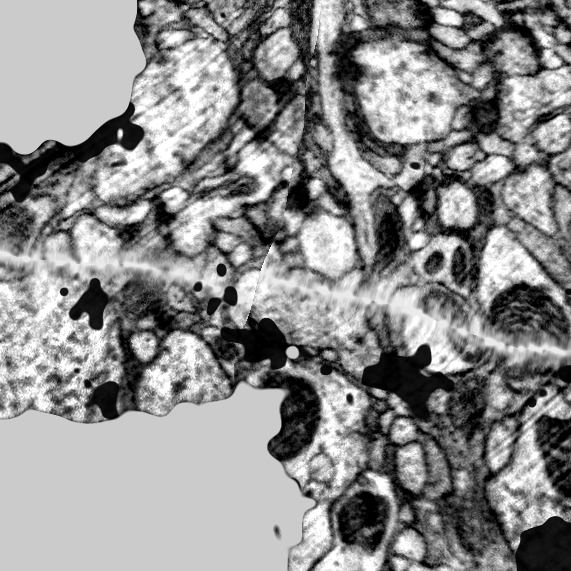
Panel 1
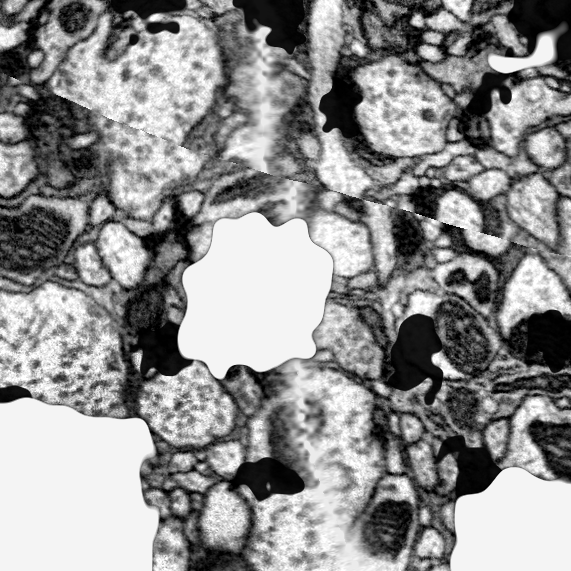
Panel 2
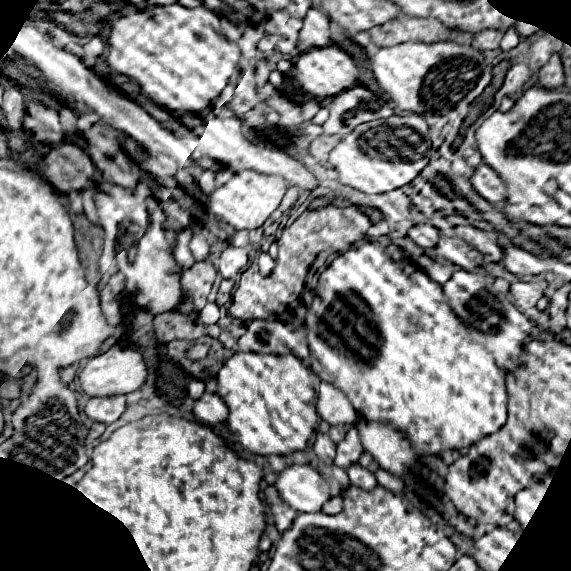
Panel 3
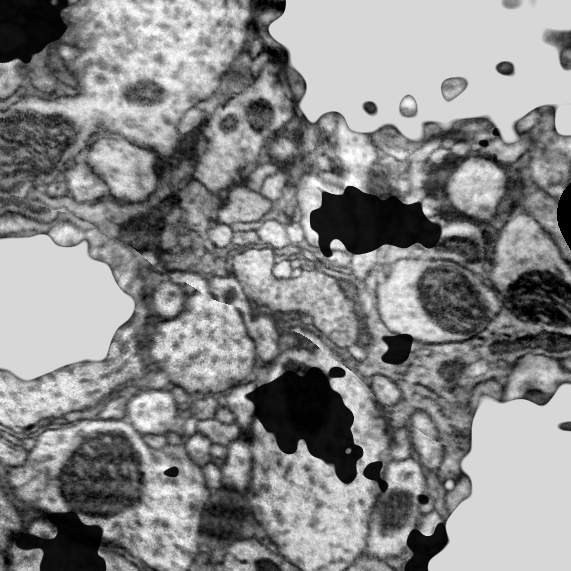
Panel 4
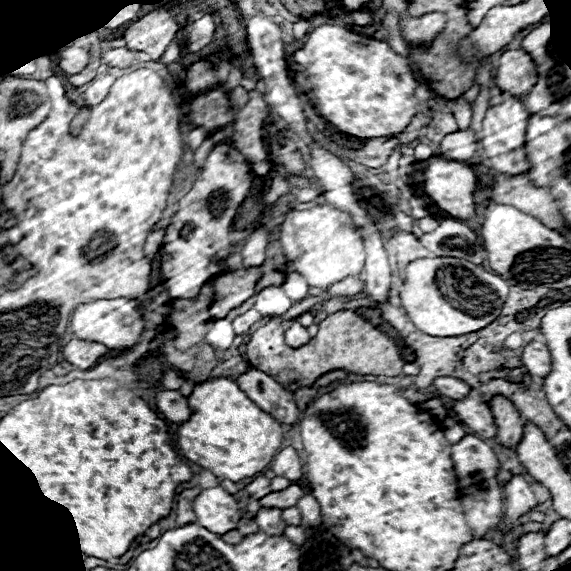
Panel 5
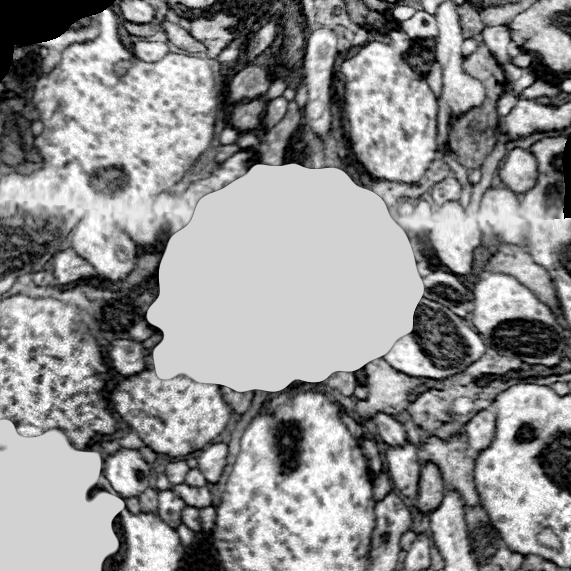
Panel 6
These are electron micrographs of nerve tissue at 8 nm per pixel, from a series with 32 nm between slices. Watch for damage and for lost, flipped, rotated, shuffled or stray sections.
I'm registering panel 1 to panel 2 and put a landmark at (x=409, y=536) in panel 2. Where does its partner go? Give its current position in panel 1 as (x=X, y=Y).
(x=385, y=530)

